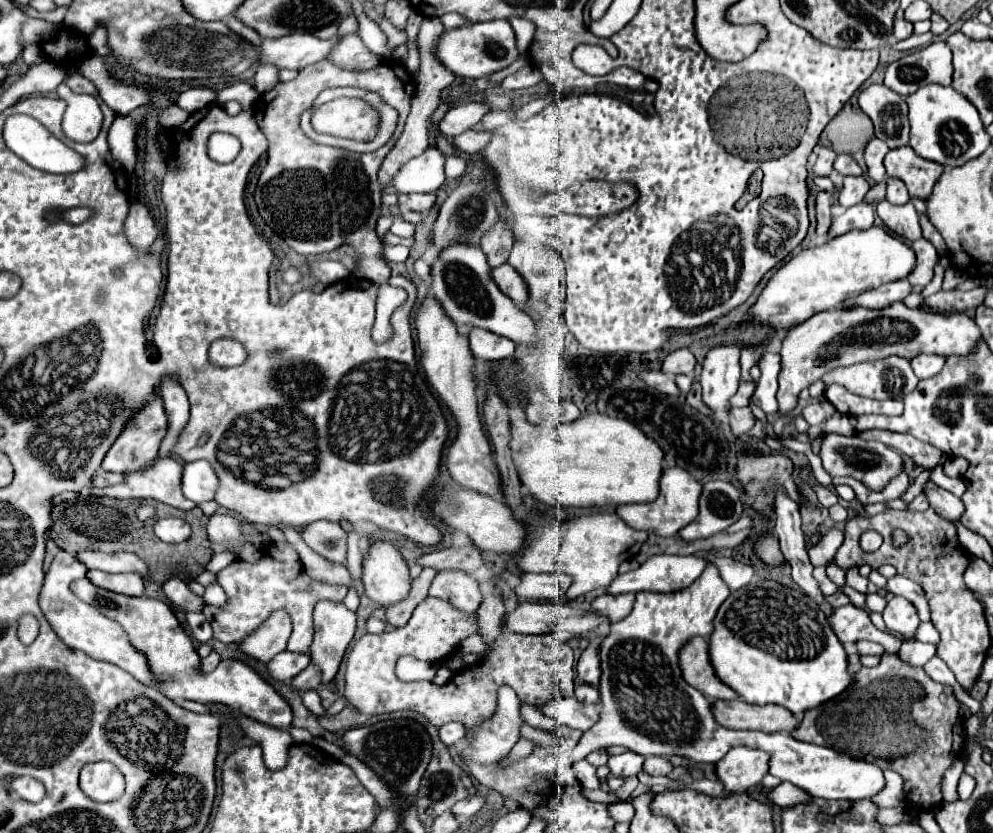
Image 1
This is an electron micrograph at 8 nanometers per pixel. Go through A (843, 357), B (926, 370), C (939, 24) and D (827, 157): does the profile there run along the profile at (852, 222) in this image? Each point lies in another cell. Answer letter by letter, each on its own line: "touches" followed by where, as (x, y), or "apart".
A: apart
B: apart
C: apart
D: apart

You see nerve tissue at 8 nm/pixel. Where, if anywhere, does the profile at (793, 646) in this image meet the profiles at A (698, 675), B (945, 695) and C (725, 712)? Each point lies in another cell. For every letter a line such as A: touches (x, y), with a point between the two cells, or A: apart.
A: touches (716, 674)
B: touches (831, 698)
C: touches (766, 704)

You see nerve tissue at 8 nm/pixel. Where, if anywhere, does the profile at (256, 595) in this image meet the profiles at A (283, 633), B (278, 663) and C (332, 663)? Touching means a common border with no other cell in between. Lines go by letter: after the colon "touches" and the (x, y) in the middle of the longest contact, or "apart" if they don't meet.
A: touches (267, 619)
B: touches (297, 651)
C: touches (312, 618)

